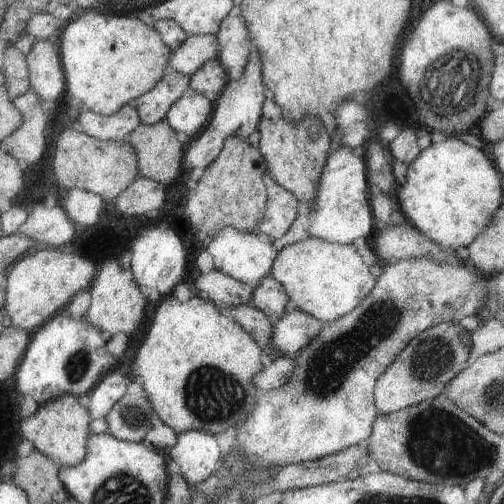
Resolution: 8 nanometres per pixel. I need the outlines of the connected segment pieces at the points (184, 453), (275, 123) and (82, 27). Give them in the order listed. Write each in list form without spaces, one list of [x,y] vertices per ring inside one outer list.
[[[187,430],[177,434],[177,443],[170,450],[172,467],[192,487],[206,482],[222,462],[216,436],[204,430]]]
[[[306,114],[302,122],[291,123],[284,118],[270,120],[262,115],[257,132],[260,134],[259,151],[266,161],[267,173],[304,204],[312,204],[322,170],[332,152],[331,140],[324,123],[319,118]]]
[[[80,10],[65,24],[58,39],[66,92],[96,114],[111,115],[150,92],[168,72],[172,52],[160,34],[138,17]]]

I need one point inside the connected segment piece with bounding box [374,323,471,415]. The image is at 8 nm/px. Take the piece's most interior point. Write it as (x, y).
(421, 371)

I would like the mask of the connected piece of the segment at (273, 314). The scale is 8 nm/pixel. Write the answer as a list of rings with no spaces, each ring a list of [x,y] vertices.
[[[271,274],[262,278],[258,286],[254,287],[251,304],[274,323],[278,322],[278,319],[282,318],[291,307],[291,301],[284,287]]]

